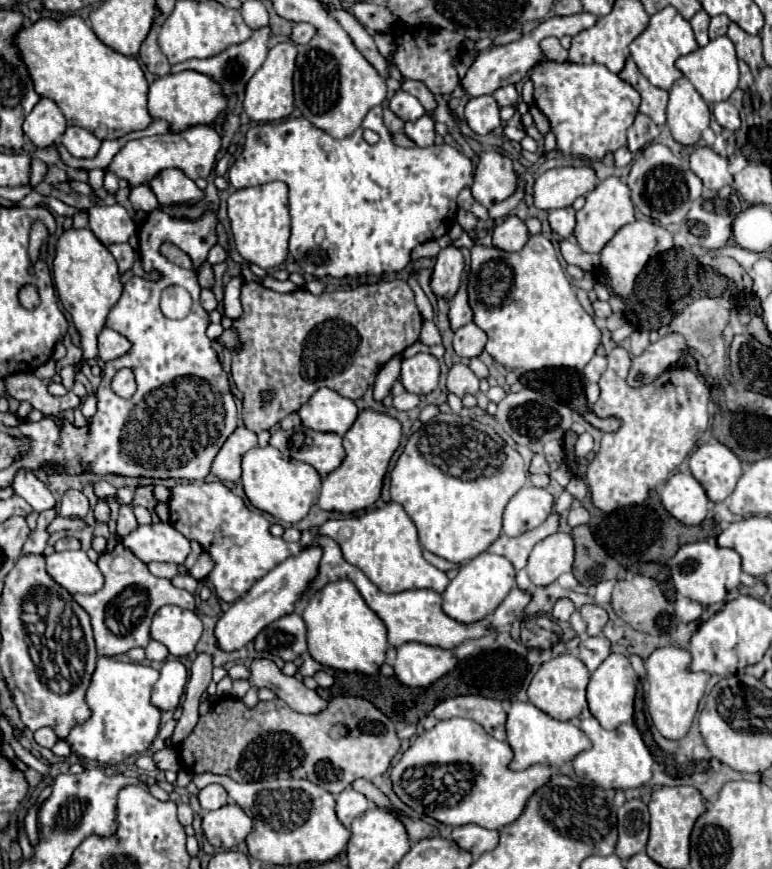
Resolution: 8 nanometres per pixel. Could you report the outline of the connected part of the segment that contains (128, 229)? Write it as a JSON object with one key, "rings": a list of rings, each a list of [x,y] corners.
{"rings":[[[95,205],[91,209],[85,209],[85,213],[89,217],[89,229],[105,247],[113,243],[123,243],[137,231],[135,221],[121,205]]]}

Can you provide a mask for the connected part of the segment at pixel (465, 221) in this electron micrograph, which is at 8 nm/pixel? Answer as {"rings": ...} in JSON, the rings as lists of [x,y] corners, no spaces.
{"rings":[[[459,209],[459,211],[457,211],[457,223],[459,223],[465,231],[471,231],[471,229],[475,229],[475,225],[477,225],[477,217],[475,217],[473,213],[465,211],[465,209]]]}

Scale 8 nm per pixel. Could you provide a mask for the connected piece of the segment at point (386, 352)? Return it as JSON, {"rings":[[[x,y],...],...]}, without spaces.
{"rings":[[[395,279],[395,281],[379,281],[375,285],[361,285],[361,287],[355,287],[355,289],[349,289],[349,291],[333,291],[333,293],[321,293],[321,295],[313,295],[305,289],[297,289],[293,293],[277,293],[273,289],[267,289],[259,283],[243,283],[243,289],[241,289],[241,305],[243,305],[243,315],[241,319],[233,321],[235,325],[235,331],[223,331],[223,335],[219,337],[219,343],[223,343],[225,347],[229,347],[231,351],[235,349],[237,341],[243,343],[243,349],[239,353],[233,351],[233,369],[231,369],[231,375],[233,375],[233,381],[237,385],[237,389],[243,393],[243,423],[247,429],[251,429],[253,433],[261,433],[265,429],[271,429],[275,427],[285,415],[289,413],[295,413],[319,387],[329,387],[333,391],[337,391],[339,395],[355,401],[355,399],[361,399],[367,391],[367,387],[373,385],[377,373],[381,371],[381,367],[391,361],[395,355],[401,355],[409,345],[413,345],[417,339],[419,339],[419,333],[421,333],[421,325],[423,325],[423,317],[415,305],[415,295],[413,295],[413,289],[409,287],[407,281],[403,279]]]}

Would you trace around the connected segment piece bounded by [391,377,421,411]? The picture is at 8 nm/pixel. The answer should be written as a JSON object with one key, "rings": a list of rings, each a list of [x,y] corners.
{"rings":[[[397,377],[397,381],[393,383],[391,395],[393,395],[393,407],[395,407],[397,411],[411,411],[411,409],[415,409],[415,407],[421,403],[415,393],[409,393],[409,391],[403,387],[403,383],[401,383],[399,377]]]}

